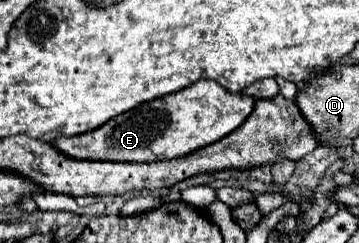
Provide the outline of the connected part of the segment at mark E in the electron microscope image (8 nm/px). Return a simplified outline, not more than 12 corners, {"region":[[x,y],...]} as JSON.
{"region":[[211,79],[55,143],[69,157],[153,163],[237,129],[255,99]]}

